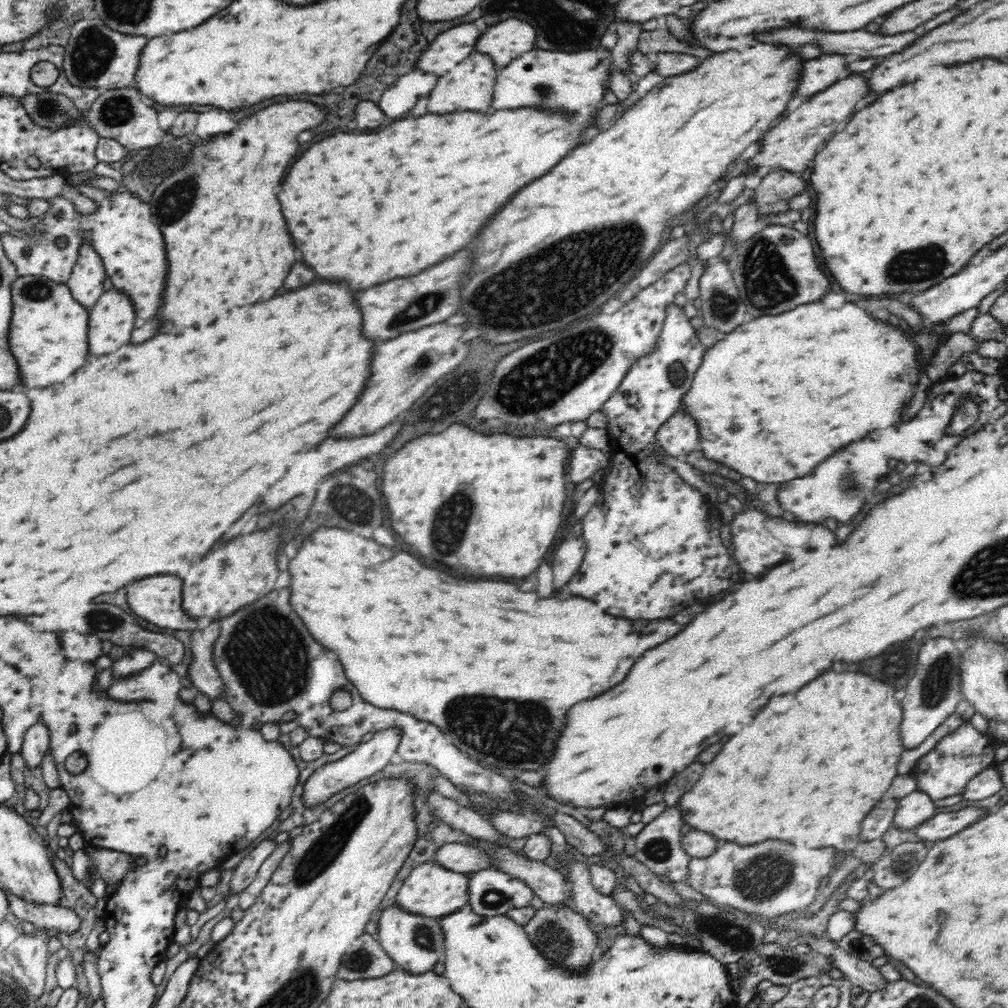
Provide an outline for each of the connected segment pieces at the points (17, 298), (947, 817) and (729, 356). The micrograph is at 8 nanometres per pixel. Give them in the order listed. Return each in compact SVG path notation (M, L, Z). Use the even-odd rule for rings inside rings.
M18 275L12 282L12 318L7 332L8 351L17 368L17 382L22 388L44 388L66 380L76 368L84 364L88 355L88 310L72 299L66 284L56 284L38 275Z
M970 806L951 813L938 813L913 831L922 840L936 843L951 838L954 834L969 828L974 822L986 817L986 814L984 808L977 808L976 806Z
M806 304L806 306L798 306L786 314L778 314L778 316L760 316L754 318L748 324L740 324L730 332L724 333L720 340L717 340L710 348L704 349L704 356L700 360L700 366L693 374L694 380L688 387L688 390L681 396L677 410L683 412L686 416L694 418L694 424L698 428L700 434L699 451L706 460L712 462L720 462L732 470L736 470L742 477L751 478L756 483L785 483L795 478L802 478L816 464L820 464L822 460L828 458L838 447L862 438L866 434L866 430L874 430L874 428L888 428L890 424L894 424L898 420L898 412L902 402L906 402L910 392L912 392L912 384L918 380L918 372L916 372L916 364L914 364L914 348L912 342L906 337L900 328L900 332L896 332L892 326L884 326L878 324L876 320L872 320L870 316L866 316L860 308L856 308L854 304L846 304L840 310L824 310L820 304Z

